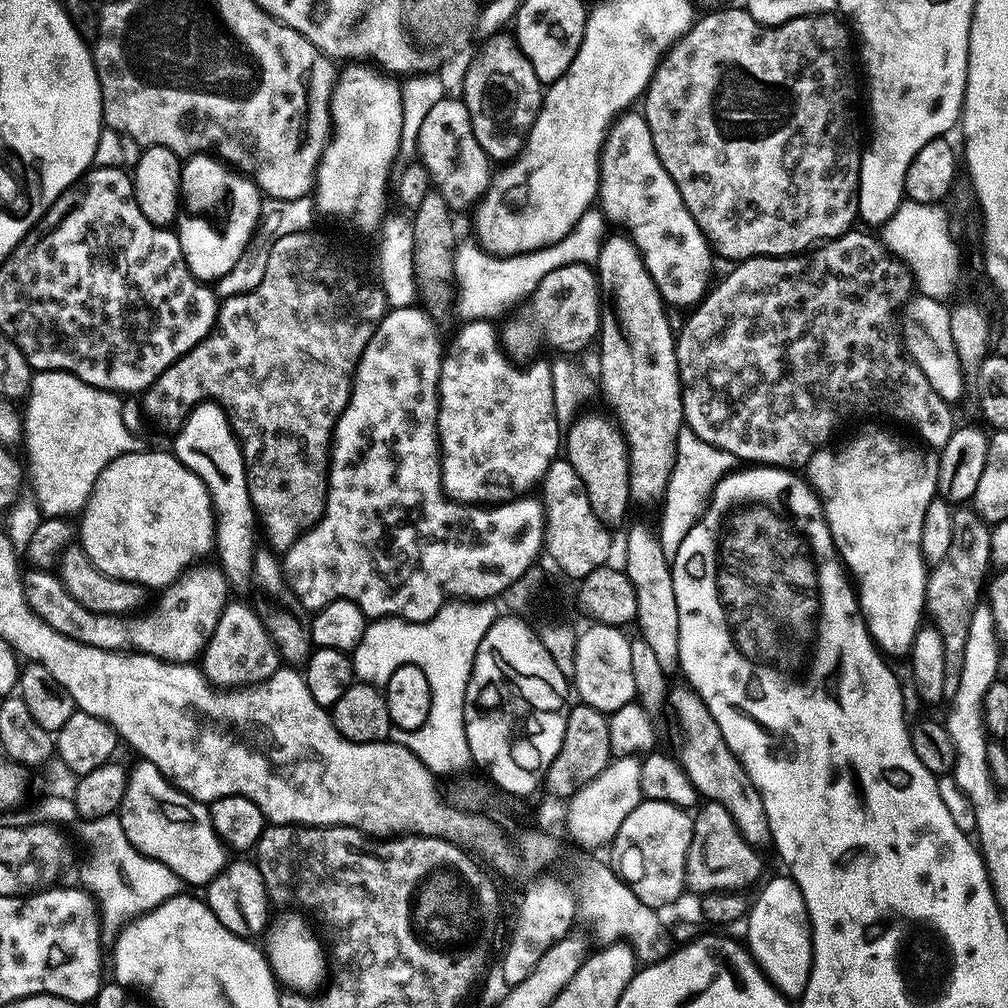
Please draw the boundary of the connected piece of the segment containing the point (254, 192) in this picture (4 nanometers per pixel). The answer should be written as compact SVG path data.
M197 154L189 156L180 165L180 198L182 201L182 211L178 216L178 223L175 225L174 231L180 245L182 246L182 254L186 258L186 266L191 270L193 276L197 276L205 282L215 282L221 280L223 276L230 270L234 270L234 266L246 255L252 240L252 235L255 237L258 232L258 225L262 220L262 193L256 186L256 181L245 176L242 172L237 172L235 168L224 163L223 160L212 154Z

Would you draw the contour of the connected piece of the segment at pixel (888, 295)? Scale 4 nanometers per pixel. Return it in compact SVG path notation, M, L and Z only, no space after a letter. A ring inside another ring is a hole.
M849 230L838 238L829 240L809 251L795 256L755 256L739 261L736 268L725 280L717 279L710 291L699 304L687 313L688 321L679 325L676 337L676 361L680 375L680 397L686 427L702 442L726 450L737 461L751 462L756 466L771 466L789 470L803 469L815 454L817 448L827 445L835 428L848 424L851 420L864 420L867 416L885 416L896 424L913 428L929 449L941 450L950 442L954 427L953 405L943 400L930 386L930 378L918 370L918 366L908 357L902 335L902 313L914 296L914 279L911 270L899 257L892 255L874 235ZM876 268L884 268L884 276Z

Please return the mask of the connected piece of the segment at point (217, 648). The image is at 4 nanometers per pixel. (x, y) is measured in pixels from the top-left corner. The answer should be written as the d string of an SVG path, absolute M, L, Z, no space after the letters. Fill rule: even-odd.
M229 602L214 626L214 634L208 640L202 653L202 671L212 684L223 688L237 688L246 684L257 684L259 680L270 678L282 667L280 651L272 641L262 618L255 607L249 604Z

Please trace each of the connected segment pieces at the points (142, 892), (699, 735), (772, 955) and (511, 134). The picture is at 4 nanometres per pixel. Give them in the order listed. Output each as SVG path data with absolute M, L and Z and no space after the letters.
M113 814L103 816L100 819L83 821L80 834L83 840L88 844L88 858L84 867L80 870L81 885L91 893L93 899L97 903L100 911L100 939L106 946L115 945L117 937L129 921L142 916L164 901L168 901L170 897L179 895L180 881L168 866L164 866L162 862L156 859L149 859L148 856L142 855L131 842L126 838L125 831L122 830L119 815Z
M680 682L677 688L672 686L667 689L667 700L668 712L672 715L671 751L682 770L686 770L697 793L705 801L726 806L746 842L757 846L767 845L772 835L770 822L766 818L766 806L762 806L762 798L754 782L750 782L750 774L746 774L740 759L732 753L730 746L726 746L726 738L722 738L722 730L718 730L714 714L706 710L706 702L702 702L698 693L684 682Z
M789 875L778 876L765 884L749 905L745 926L746 947L768 980L789 999L799 998L812 969L812 929L805 899Z
M497 34L487 41L485 48L475 53L475 59L466 72L463 94L466 110L470 110L470 122L474 126L474 138L487 154L489 161L512 162L524 149L528 132L540 113L545 89L538 74L520 52L511 35Z

